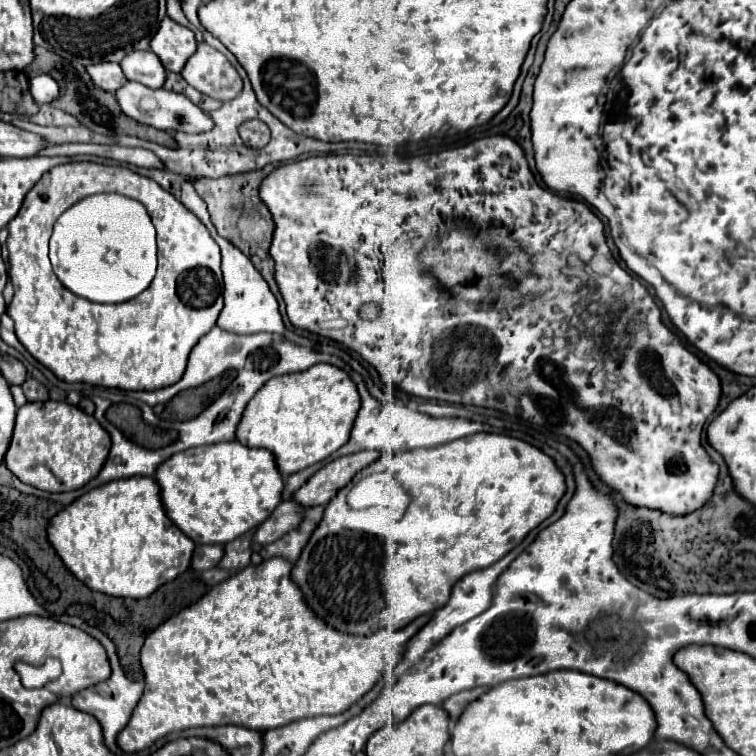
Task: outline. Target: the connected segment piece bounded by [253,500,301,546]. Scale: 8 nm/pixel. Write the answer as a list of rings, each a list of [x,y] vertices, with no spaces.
[[[293,500],[289,502],[281,502],[273,512],[271,518],[267,518],[267,522],[263,522],[255,534],[253,534],[253,542],[267,546],[275,540],[279,540],[283,534],[287,534],[289,530],[293,530],[297,524],[301,522],[301,506],[295,504]]]

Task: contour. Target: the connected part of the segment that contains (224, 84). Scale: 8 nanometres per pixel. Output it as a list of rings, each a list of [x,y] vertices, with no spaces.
[[[201,42],[197,52],[187,60],[181,76],[195,90],[217,100],[235,98],[243,86],[241,76],[231,66],[231,62],[205,42]]]

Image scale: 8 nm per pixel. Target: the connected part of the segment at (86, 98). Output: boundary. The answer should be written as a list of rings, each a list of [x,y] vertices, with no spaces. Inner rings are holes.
[[[35,46],[35,58],[33,62],[25,68],[25,74],[27,76],[35,76],[35,74],[49,74],[51,78],[55,78],[55,82],[59,84],[59,98],[51,102],[51,106],[75,116],[79,120],[79,124],[87,126],[89,130],[93,132],[99,132],[99,134],[129,134],[129,136],[137,136],[137,138],[143,138],[143,140],[151,140],[151,142],[157,142],[157,144],[163,144],[167,148],[173,148],[175,146],[175,140],[173,140],[173,134],[171,132],[165,132],[165,130],[155,130],[151,126],[143,126],[131,118],[127,118],[123,114],[123,110],[119,110],[119,104],[115,100],[115,96],[111,92],[105,92],[101,90],[99,86],[95,86],[95,82],[91,80],[91,76],[87,74],[87,70],[77,64],[77,62],[67,62],[63,58],[59,58],[55,52],[51,50],[45,50],[41,46]]]

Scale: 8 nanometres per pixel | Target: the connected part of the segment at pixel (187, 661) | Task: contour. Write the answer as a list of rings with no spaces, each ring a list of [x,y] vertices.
[[[269,558],[259,566],[249,564],[209,588],[199,602],[193,602],[187,610],[171,616],[145,638],[141,648],[145,690],[131,720],[117,734],[117,744],[123,752],[143,750],[173,730],[235,724],[265,732],[309,716],[341,714],[373,688],[387,664],[399,664],[407,640],[411,640],[431,618],[427,614],[419,616],[403,630],[391,634],[385,630],[379,630],[373,636],[335,632],[331,626],[317,620],[313,610],[305,606],[301,590],[295,588],[289,578],[291,568],[293,564],[283,558]]]

